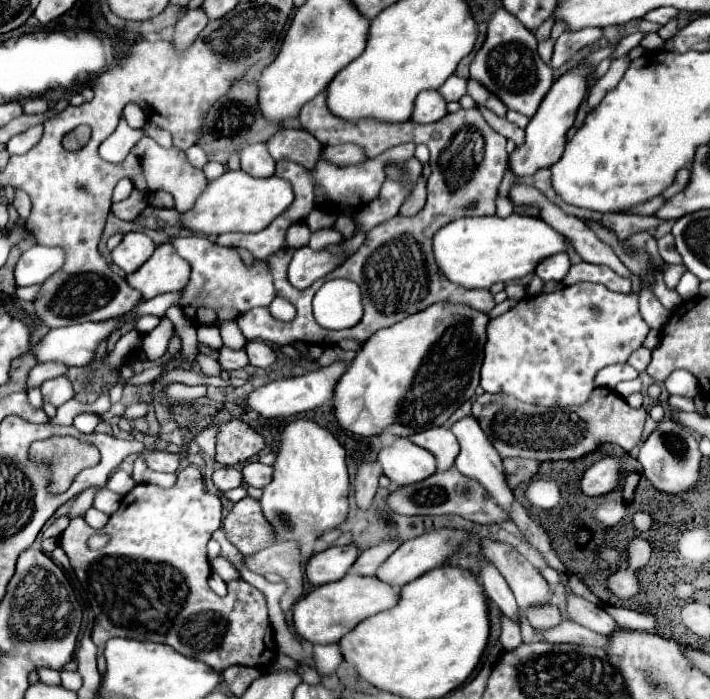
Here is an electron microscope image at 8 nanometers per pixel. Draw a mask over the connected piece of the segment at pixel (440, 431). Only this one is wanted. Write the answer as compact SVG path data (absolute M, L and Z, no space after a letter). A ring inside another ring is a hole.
M436 426L436 428L424 430L420 434L414 434L410 440L434 454L440 472L454 466L454 460L458 456L458 442L450 428Z

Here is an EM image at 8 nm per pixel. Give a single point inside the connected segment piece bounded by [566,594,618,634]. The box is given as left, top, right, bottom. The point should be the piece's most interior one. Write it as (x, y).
(578, 609)

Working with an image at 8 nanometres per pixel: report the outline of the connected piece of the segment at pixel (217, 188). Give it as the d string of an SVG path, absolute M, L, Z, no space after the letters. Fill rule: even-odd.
M226 170L220 178L208 180L204 194L196 200L192 210L180 214L180 222L186 230L194 234L226 234L226 232L260 232L278 214L282 214L294 200L292 188L286 180L272 178L252 178L242 170Z

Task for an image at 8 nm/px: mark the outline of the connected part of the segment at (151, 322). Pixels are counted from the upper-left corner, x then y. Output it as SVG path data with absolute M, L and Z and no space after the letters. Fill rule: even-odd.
M142 316L142 318L136 320L134 330L140 332L140 334L148 334L148 332L152 332L158 324L160 324L160 318L158 318L158 316Z

